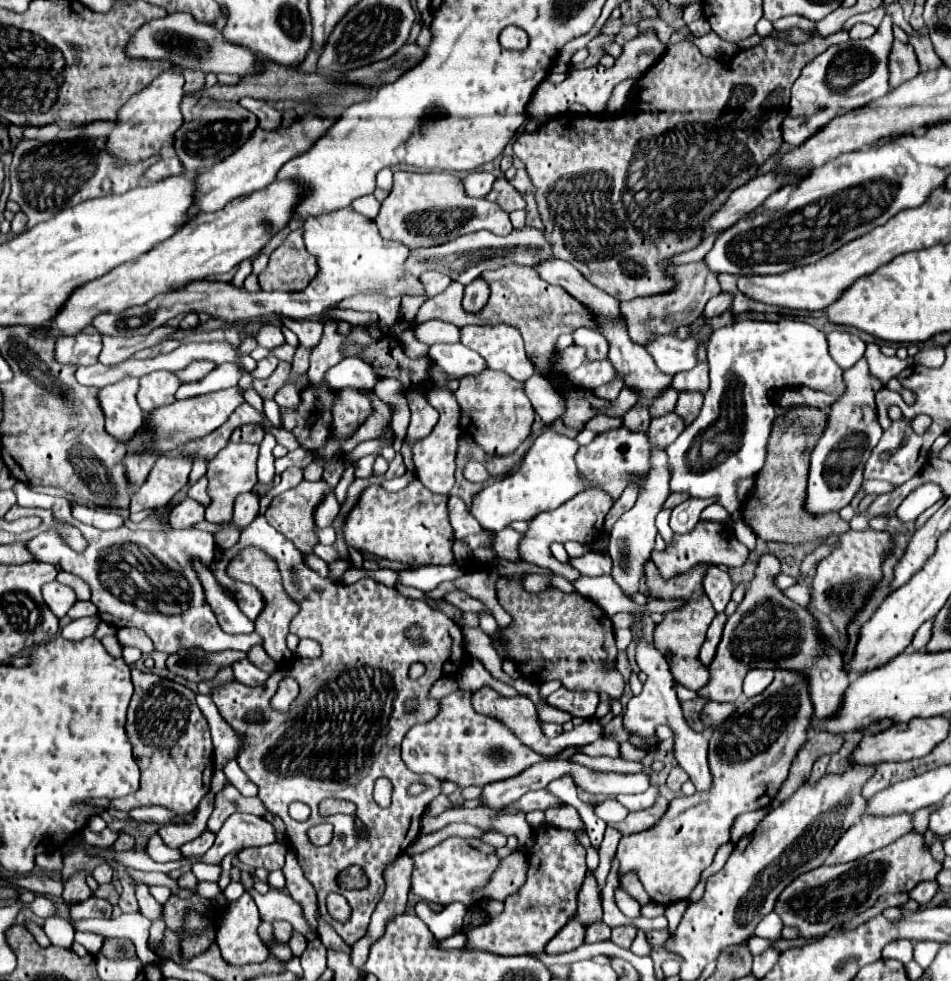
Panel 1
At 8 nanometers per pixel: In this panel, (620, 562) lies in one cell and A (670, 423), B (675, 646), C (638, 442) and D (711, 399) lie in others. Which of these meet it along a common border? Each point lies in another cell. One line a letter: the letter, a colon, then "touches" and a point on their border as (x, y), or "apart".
A: touches (658, 448)
B: touches (643, 569)
C: touches (650, 461)
D: touches (669, 470)

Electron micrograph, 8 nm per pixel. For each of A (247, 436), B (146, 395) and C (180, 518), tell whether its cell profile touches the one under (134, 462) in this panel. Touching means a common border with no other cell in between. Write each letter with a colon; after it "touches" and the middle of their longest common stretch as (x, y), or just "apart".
A: apart
B: apart
C: apart

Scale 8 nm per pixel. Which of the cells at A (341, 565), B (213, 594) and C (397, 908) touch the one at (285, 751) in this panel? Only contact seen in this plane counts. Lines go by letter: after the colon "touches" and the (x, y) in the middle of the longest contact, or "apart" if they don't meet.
A: touches (333, 581)
B: touches (243, 612)
C: touches (381, 897)

